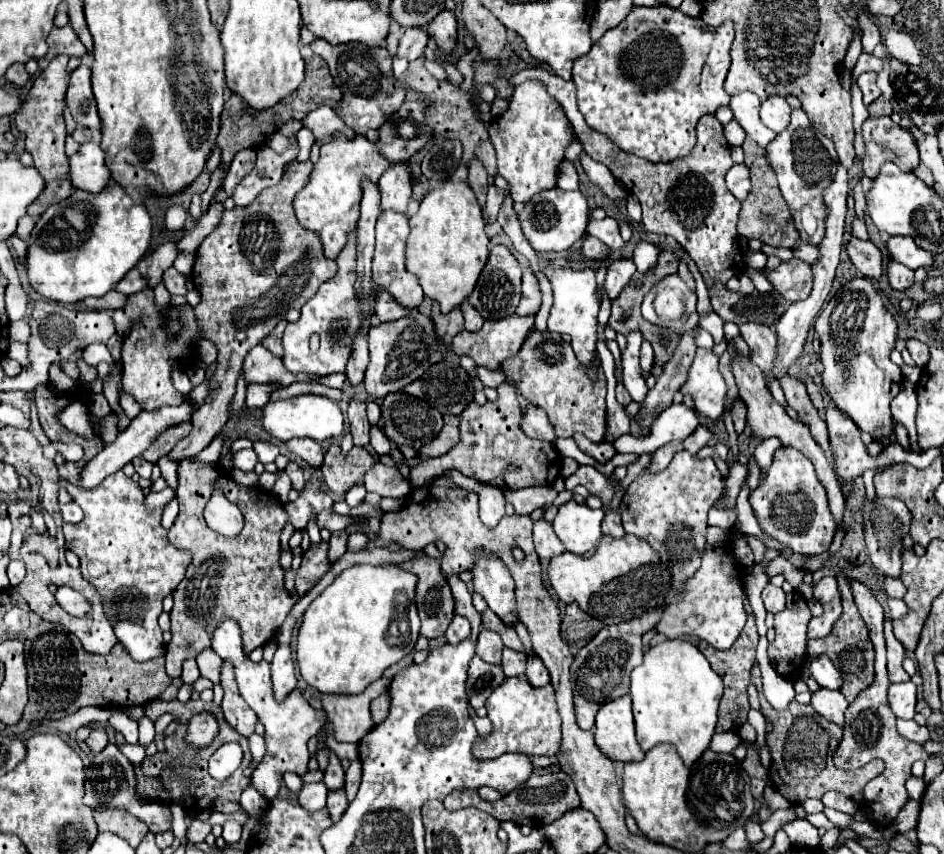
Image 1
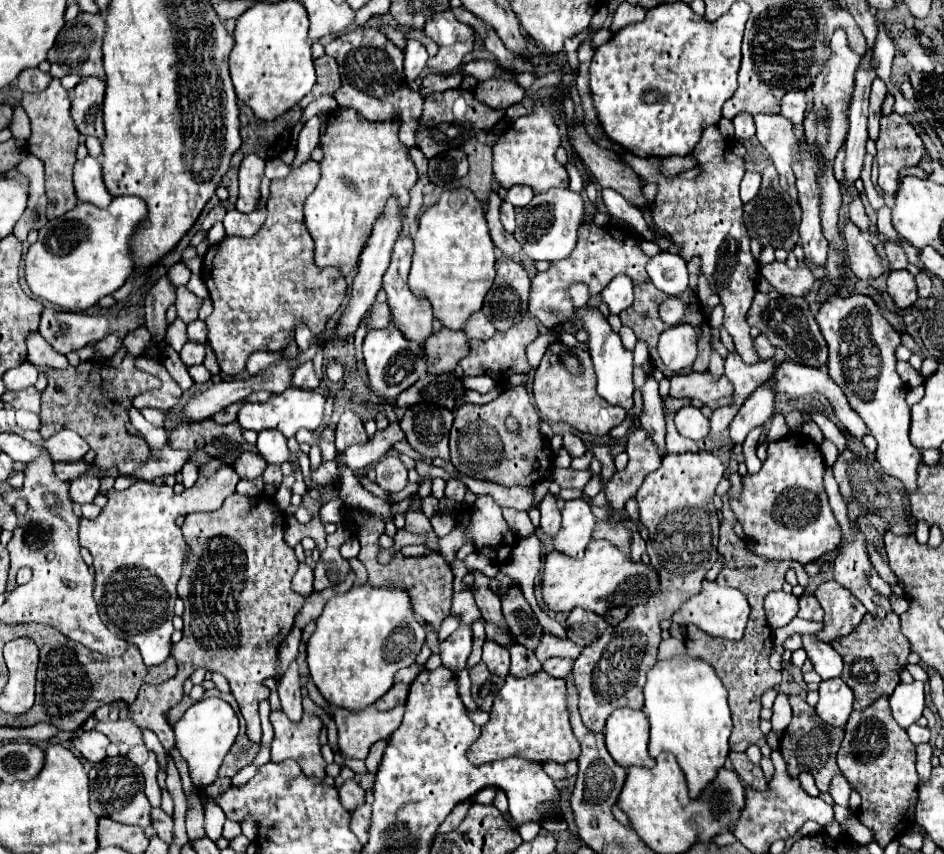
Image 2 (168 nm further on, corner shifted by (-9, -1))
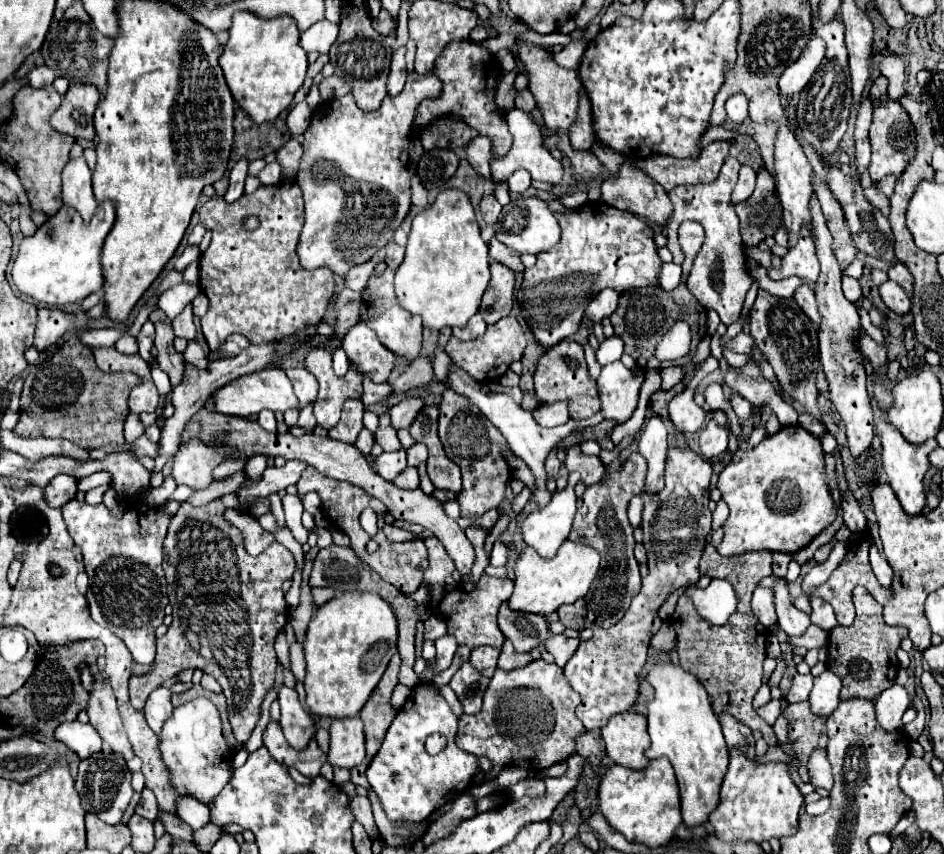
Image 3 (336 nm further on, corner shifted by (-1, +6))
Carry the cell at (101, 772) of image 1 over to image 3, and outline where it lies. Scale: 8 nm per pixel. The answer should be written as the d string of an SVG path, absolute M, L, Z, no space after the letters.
M96 753L88 759L84 759L78 767L78 777L76 777L76 791L80 793L82 797L82 807L88 811L88 813L94 813L96 817L100 817L104 823L110 823L110 825L116 825L120 823L134 791L130 787L130 769L126 767L126 761L124 757L116 755L116 753Z

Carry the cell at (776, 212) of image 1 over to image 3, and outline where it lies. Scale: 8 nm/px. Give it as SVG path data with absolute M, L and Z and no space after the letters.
M766 169L758 171L758 183L752 197L736 205L740 233L746 245L760 245L782 225L782 207L774 197L774 181Z

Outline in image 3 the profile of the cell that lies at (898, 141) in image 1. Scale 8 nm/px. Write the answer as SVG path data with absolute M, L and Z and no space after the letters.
M882 97L880 105L874 109L874 121L870 125L870 145L872 145L872 161L868 173L872 181L880 181L884 175L900 177L904 173L908 161L916 157L916 129L906 113L906 109L888 97Z

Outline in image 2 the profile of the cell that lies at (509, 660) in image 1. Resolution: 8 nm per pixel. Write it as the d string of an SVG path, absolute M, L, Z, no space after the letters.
M512 644L512 646L510 646L510 656L512 656L510 674L512 674L514 678L524 678L524 676L536 674L536 672L540 672L540 668L542 668L542 664L540 664L540 660L536 658L534 650L524 648L522 644Z

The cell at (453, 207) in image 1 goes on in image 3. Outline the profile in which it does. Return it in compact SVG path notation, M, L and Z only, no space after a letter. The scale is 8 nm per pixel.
M444 189L438 193L436 201L426 211L416 215L412 221L406 255L400 267L396 269L396 279L394 279L398 303L412 315L420 315L422 325L428 329L440 331L442 327L464 327L468 319L478 311L482 293L488 287L490 279L488 265L490 265L488 245L480 237L480 227L470 199L460 189Z

